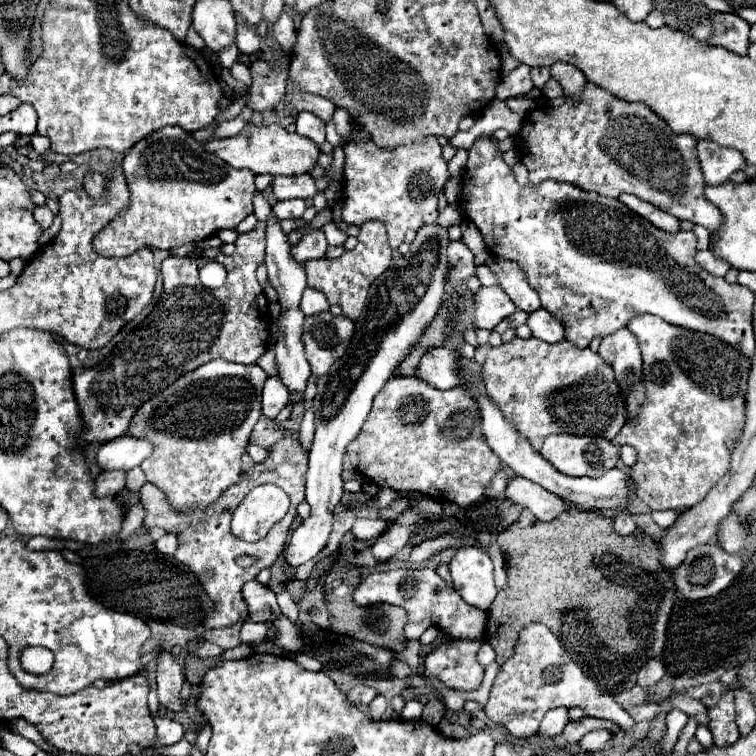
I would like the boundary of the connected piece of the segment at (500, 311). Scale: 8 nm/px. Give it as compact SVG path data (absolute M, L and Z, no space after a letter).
M500 286L480 288L474 300L474 314L472 320L476 328L488 328L494 330L496 324L512 316L516 310L514 302L508 298L508 294Z

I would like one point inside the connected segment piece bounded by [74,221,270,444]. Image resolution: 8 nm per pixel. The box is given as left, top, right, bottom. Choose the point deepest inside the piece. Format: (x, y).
(191, 325)

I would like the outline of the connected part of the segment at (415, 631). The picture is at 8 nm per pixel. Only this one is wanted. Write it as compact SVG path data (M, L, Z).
M424 620L424 622L418 622L418 624L408 624L408 626L404 628L404 636L406 636L406 640L408 640L408 642L418 640L418 638L422 636L422 632L424 632L428 626L432 626L430 620Z

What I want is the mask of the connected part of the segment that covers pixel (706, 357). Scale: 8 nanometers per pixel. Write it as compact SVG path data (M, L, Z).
M642 314L634 316L626 328L638 338L642 350L642 384L644 384L644 400L638 406L638 414L622 426L614 444L628 444L638 452L638 460L630 466L630 482L634 494L648 504L652 510L684 510L692 508L708 490L722 480L730 472L732 450L726 440L730 434L742 430L746 420L746 380L750 374L750 362L742 356L742 352L730 348L716 336L684 330L680 326L672 326L658 316Z

